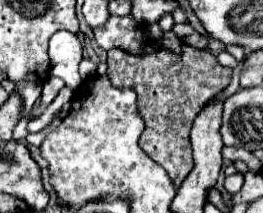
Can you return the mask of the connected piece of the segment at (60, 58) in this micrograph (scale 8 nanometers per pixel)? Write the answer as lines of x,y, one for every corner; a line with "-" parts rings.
56,32
50,38
50,74
58,76
66,82
66,86
74,92
82,84
78,74
78,62
82,60
82,44
72,32

